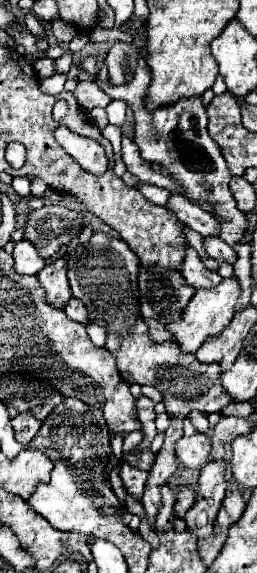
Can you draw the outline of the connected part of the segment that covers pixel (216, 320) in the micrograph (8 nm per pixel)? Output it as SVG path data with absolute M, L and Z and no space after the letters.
M237 276L223 278L221 284L217 284L217 288L199 288L191 298L189 306L185 308L183 318L179 322L167 324L167 330L175 336L175 342L181 346L183 352L195 352L205 342L207 336L215 336L229 324L229 320L235 314L235 304L239 298L241 298L241 282L237 282Z

